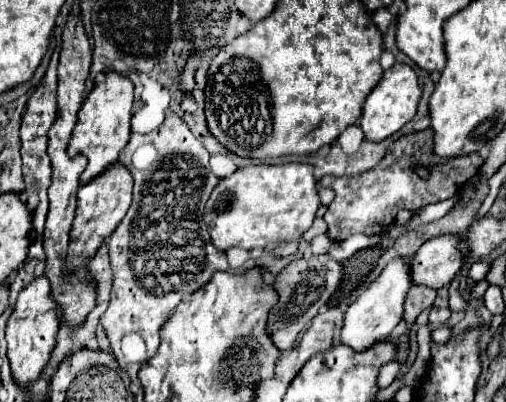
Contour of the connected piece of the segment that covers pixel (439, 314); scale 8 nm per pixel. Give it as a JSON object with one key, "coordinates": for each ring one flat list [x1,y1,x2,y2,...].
{"coordinates":[[431,307,431,313,429,313,429,323,433,325,441,325,445,321,449,321,451,317,451,311,447,307]]}

